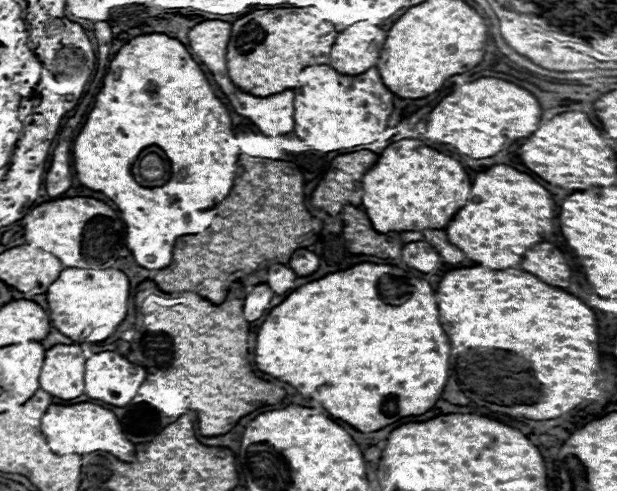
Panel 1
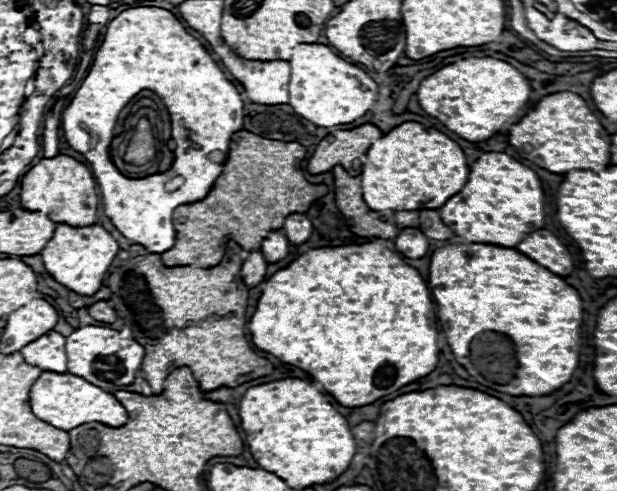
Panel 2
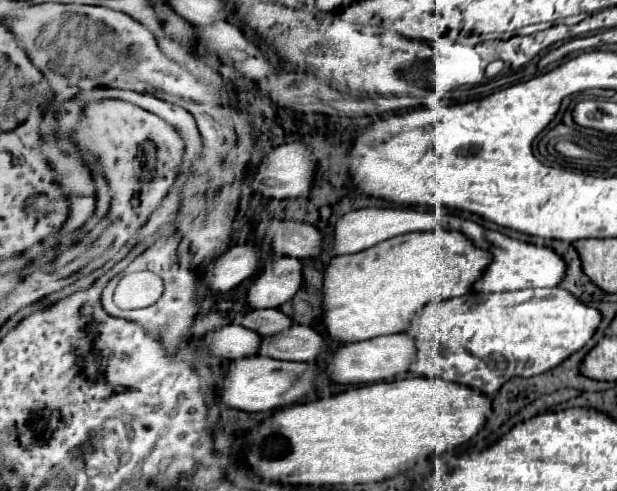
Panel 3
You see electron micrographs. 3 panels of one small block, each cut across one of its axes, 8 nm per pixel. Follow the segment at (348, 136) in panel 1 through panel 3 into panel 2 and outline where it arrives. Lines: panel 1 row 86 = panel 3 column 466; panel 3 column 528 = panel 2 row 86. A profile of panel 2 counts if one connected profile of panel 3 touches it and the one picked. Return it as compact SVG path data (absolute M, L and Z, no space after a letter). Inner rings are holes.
M298 44L292 50L290 68L290 106L318 126L354 122L364 116L378 98L376 82L362 68L336 56L326 44Z

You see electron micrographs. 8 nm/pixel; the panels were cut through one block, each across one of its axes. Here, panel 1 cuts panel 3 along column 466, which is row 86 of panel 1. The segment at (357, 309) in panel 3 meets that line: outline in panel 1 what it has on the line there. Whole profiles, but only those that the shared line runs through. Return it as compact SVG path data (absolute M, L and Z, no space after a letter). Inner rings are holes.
M262 8L262 10L254 10L254 12L238 18L236 22L232 22L232 32L230 32L230 40L228 40L228 54L226 54L226 58L228 58L228 76L230 76L230 80L232 80L240 90L244 90L244 92L248 92L248 94L252 94L252 96L272 96L272 94L278 94L278 92L282 92L282 90L296 88L296 76L298 80L298 76L300 76L300 72L302 72L302 68L304 68L306 64L310 64L310 62L315 62L315 64L308 66L328 64L330 48L332 48L332 42L336 40L336 36L338 36L338 32L334 30L334 26L332 26L330 22L318 18L318 16L312 16L312 14L308 12L308 8Z

